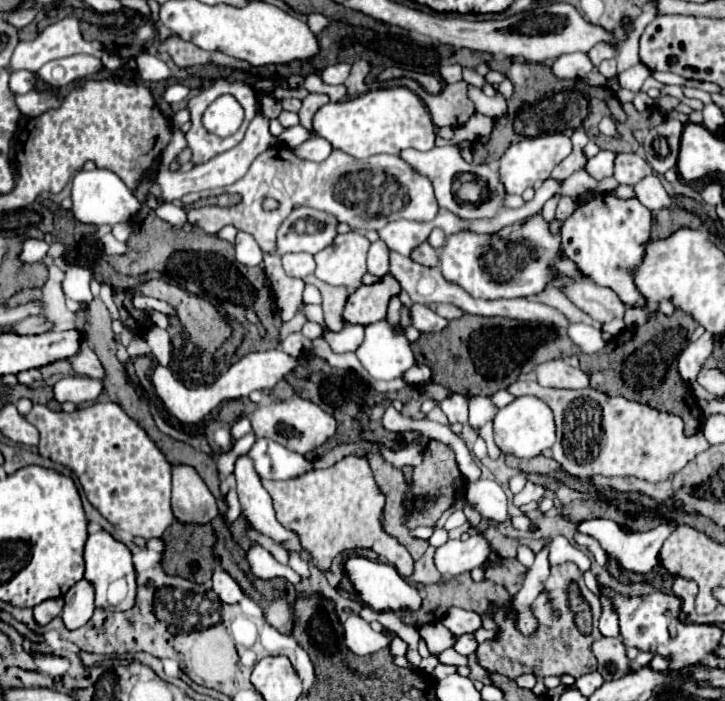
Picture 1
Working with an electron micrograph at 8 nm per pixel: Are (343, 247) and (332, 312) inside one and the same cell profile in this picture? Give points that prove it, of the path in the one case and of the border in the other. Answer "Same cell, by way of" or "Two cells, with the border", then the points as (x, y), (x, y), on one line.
Two cells, with the border (314, 274), (321, 281), (329, 283), (329, 285), (346, 287), (350, 292)

